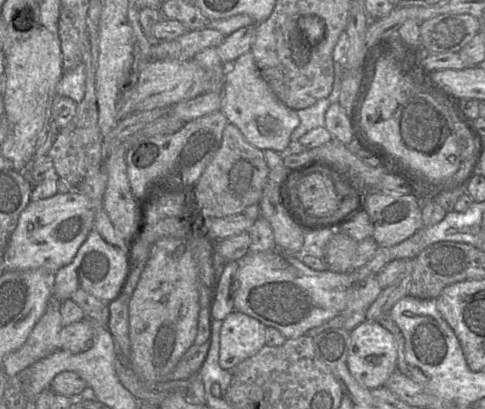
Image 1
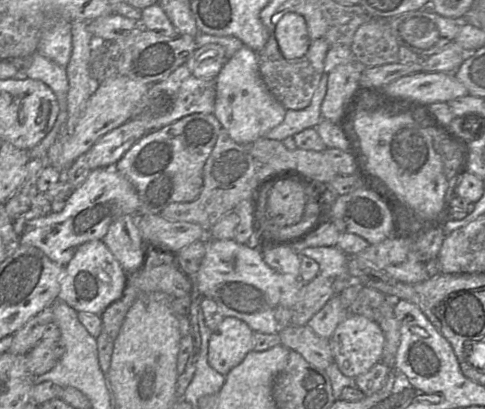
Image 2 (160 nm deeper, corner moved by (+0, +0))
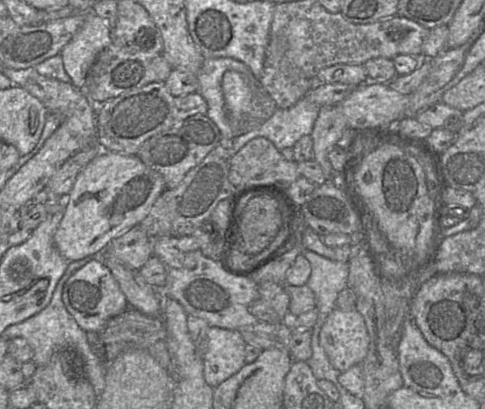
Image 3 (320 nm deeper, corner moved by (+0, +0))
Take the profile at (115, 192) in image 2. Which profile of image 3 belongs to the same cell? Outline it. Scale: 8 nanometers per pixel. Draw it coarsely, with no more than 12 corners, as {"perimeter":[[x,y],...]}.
{"perimeter":[[103,151],[54,235],[67,262],[99,256],[147,216],[163,176]]}

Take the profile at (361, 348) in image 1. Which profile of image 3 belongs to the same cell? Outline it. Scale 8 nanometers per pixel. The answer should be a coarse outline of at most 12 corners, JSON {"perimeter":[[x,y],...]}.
{"perimeter":[[335,308],[319,343],[334,369],[361,364],[369,348],[363,317]]}

